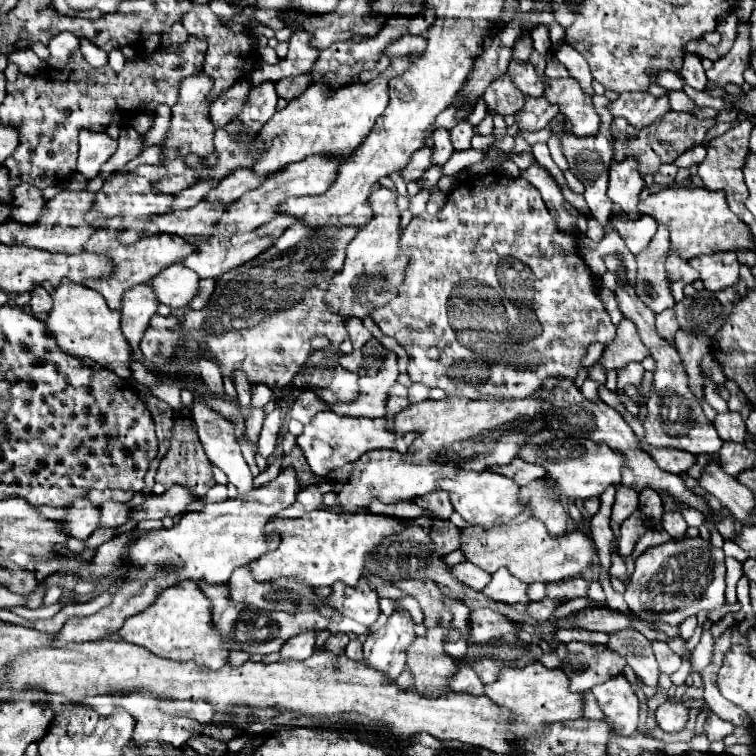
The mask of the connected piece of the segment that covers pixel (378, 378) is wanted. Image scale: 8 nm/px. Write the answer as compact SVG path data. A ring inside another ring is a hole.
M390 352L376 376L359 377L358 390L360 390L360 396L356 402L332 404L330 410L334 410L338 414L350 414L350 416L368 416L368 418L384 416L386 414L386 394L388 394L390 386L396 384L398 374L400 374L398 358Z

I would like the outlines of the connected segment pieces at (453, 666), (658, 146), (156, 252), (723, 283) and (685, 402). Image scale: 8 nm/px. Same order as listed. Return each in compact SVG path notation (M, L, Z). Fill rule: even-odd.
M434 628L428 630L424 638L416 638L414 644L408 648L408 670L416 678L416 692L424 696L446 696L450 694L450 680L458 674L458 662L450 654L444 652L444 644L448 642L448 630L446 628Z
M668 112L662 120L656 120L652 126L644 130L636 130L624 118L614 118L610 130L614 136L614 158L620 160L622 156L634 156L640 162L640 174L656 174L662 164L674 162L686 150L704 142L706 132L716 124L714 118L696 118L690 112Z
M98 230L88 242L86 242L86 252L96 252L96 254L104 254L108 258L112 258L114 262L114 274L110 278L102 278L102 280L86 280L84 284L96 292L100 292L106 298L106 304L112 310L120 310L122 308L122 294L126 290L130 290L136 284L144 284L150 282L150 278L154 278L154 274L160 274L166 266L172 266L176 262L182 262L186 256L190 256L192 252L196 252L198 248L190 242L186 242L184 238L176 236L176 234L156 234L156 236L146 236L136 244L124 246L120 244L118 236L114 230Z
M736 252L726 254L708 254L702 258L692 258L690 264L700 272L700 280L704 282L706 290L722 290L734 286L740 276L740 264Z
M620 286L616 290L618 296L618 306L626 318L630 318L642 336L642 342L650 348L650 356L656 360L656 372L654 372L654 390L648 400L648 416L644 422L646 430L646 440L652 446L658 448L676 448L676 450L686 450L692 454L716 454L722 448L722 438L718 436L714 424L706 418L700 400L692 394L688 386L688 376L682 366L682 360L678 352L672 348L668 340L664 340L656 332L656 320L654 312L646 308L646 304L638 298L632 286Z

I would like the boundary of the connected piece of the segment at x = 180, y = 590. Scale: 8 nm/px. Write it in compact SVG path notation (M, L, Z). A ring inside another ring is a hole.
M178 582L178 586L168 586L158 594L150 608L142 614L130 616L118 630L118 636L126 642L138 644L170 660L196 660L200 666L218 670L228 664L228 650L224 648L224 638L214 630L210 618L212 602L202 594L196 582Z

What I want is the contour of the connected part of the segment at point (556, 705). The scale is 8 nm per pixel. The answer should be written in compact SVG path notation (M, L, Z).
M542 662L528 664L524 668L504 668L494 684L484 688L484 694L500 704L510 708L516 714L516 734L542 734L546 726L564 720L576 720L584 712L584 694L574 694L570 688L570 680L562 674L562 668L546 668Z

